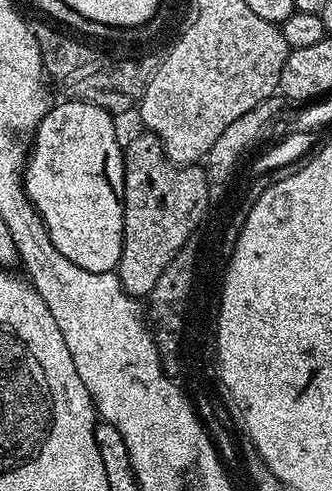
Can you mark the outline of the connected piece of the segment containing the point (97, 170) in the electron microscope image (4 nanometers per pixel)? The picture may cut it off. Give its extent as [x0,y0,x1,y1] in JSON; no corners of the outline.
[23,98,124,272]

